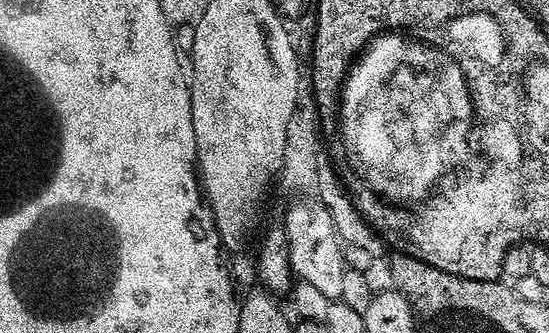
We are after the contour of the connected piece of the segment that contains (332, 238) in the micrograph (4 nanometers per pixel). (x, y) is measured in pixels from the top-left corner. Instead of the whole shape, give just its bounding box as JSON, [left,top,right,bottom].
[284,198,346,300]

